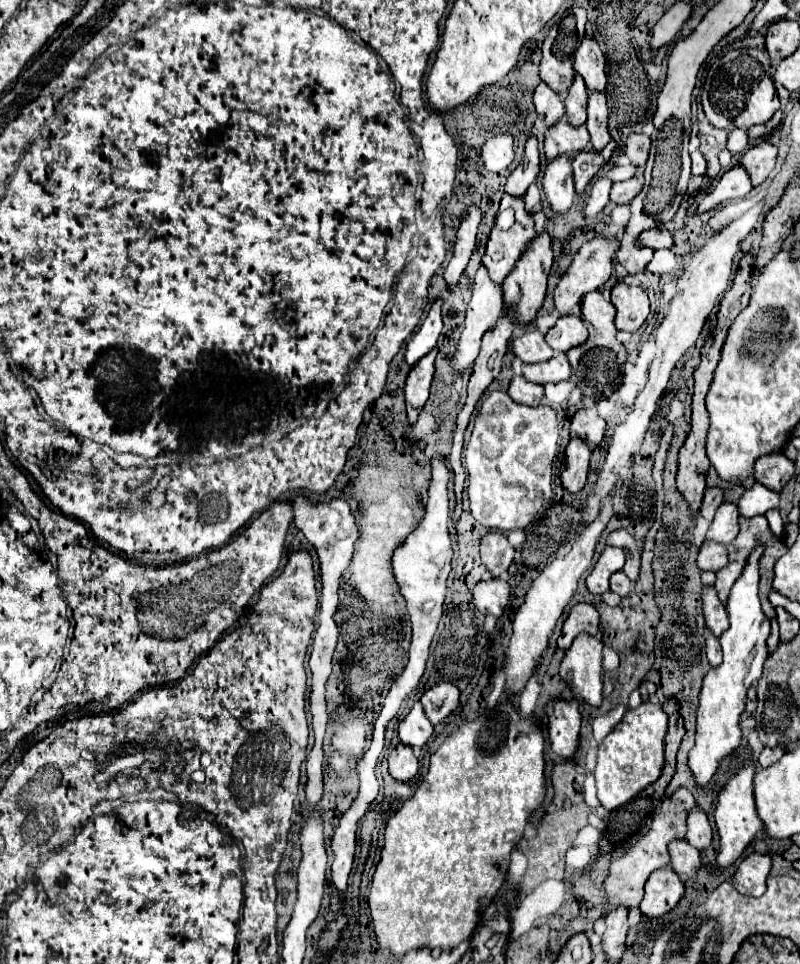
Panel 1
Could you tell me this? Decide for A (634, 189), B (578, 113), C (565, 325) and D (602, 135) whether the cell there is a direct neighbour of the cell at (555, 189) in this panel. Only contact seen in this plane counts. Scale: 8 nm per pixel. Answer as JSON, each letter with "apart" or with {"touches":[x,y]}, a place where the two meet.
{"A":"apart","B":"apart","C":"apart","D":"apart"}

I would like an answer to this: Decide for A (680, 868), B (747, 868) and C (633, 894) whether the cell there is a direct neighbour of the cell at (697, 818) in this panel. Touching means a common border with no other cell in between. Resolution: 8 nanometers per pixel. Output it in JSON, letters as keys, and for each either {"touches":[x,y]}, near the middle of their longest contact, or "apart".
{"A":{"touches":[692,845]},"B":"apart","C":{"touches":[686,821]}}

